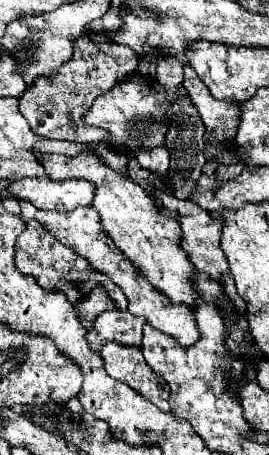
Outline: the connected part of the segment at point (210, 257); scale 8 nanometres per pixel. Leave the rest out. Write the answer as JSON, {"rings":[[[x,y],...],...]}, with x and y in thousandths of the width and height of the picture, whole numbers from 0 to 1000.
{"rings":[[[576,415],[569,420],[569,437],[591,437],[599,455],[628,459],[628,464],[651,464],[665,477],[665,495],[673,495],[673,547],[695,556],[695,565],[710,565],[710,578],[732,587],[732,591],[755,591],[770,596],[799,618],[814,618],[814,604],[822,596],[844,596],[844,569],[836,569],[836,556],[822,552],[814,543],[814,525],[822,525],[822,503],[829,503],[829,490],[814,481],[784,481],[777,464],[747,459],[740,451],[725,451],[725,442],[665,442],[651,437],[643,429],[613,424],[613,420],[591,420]]]}

